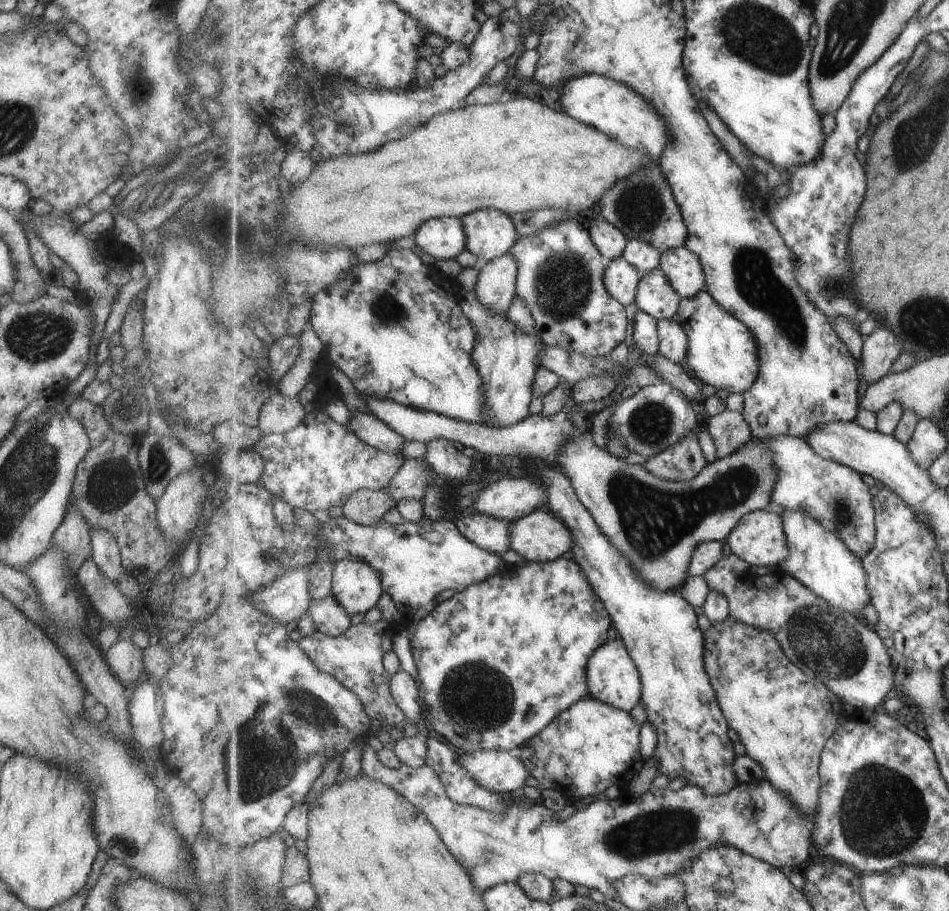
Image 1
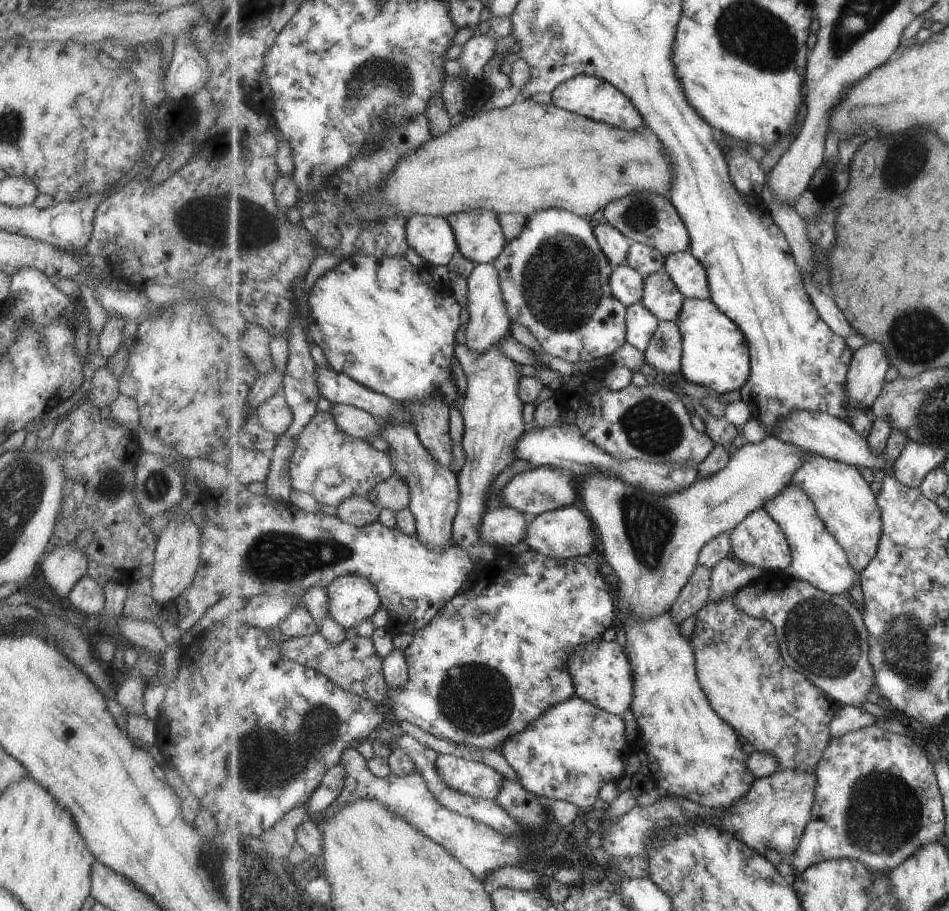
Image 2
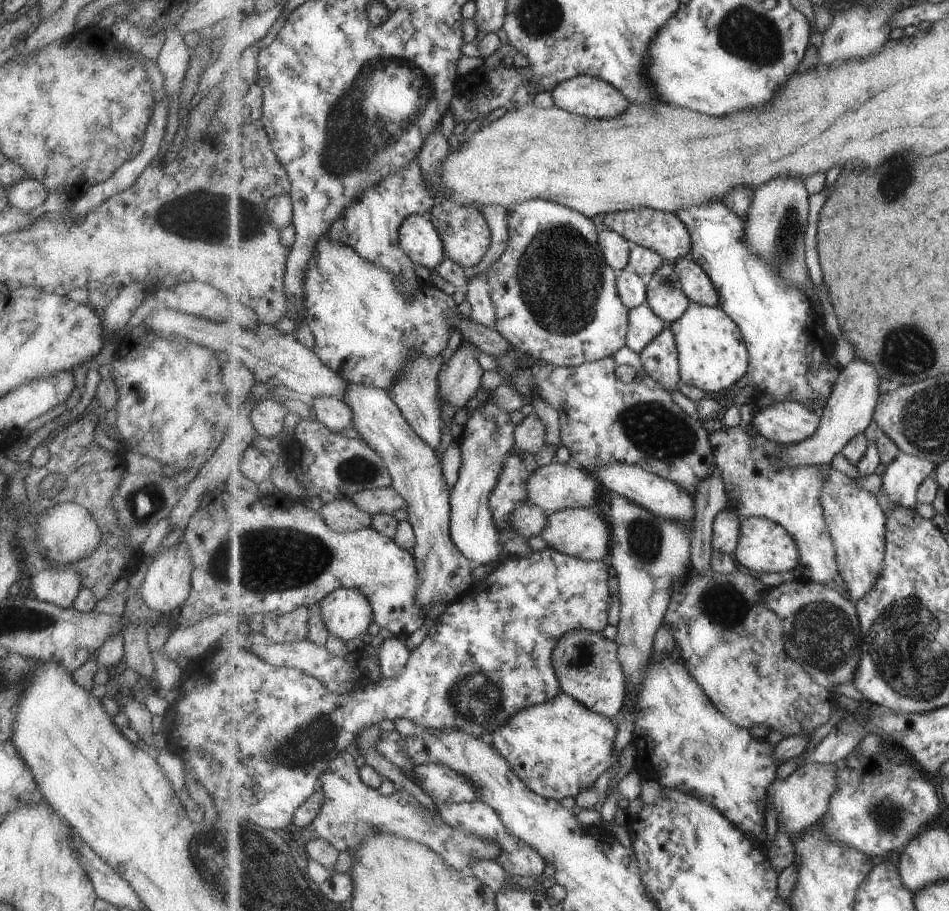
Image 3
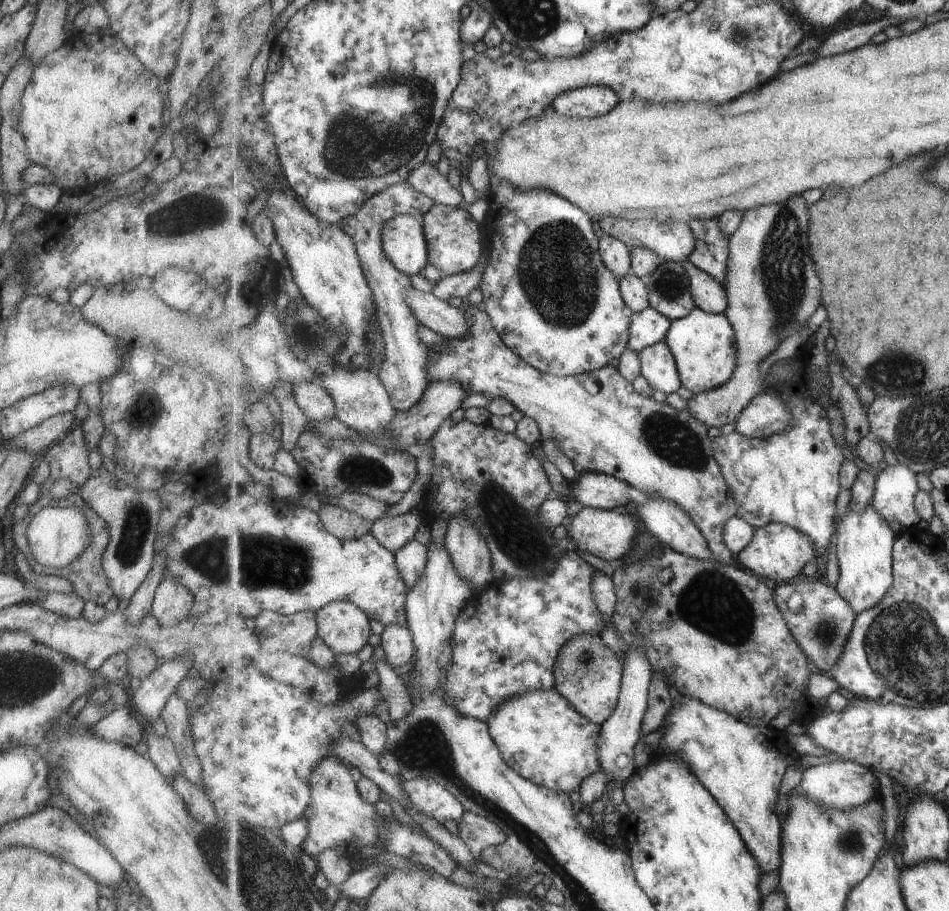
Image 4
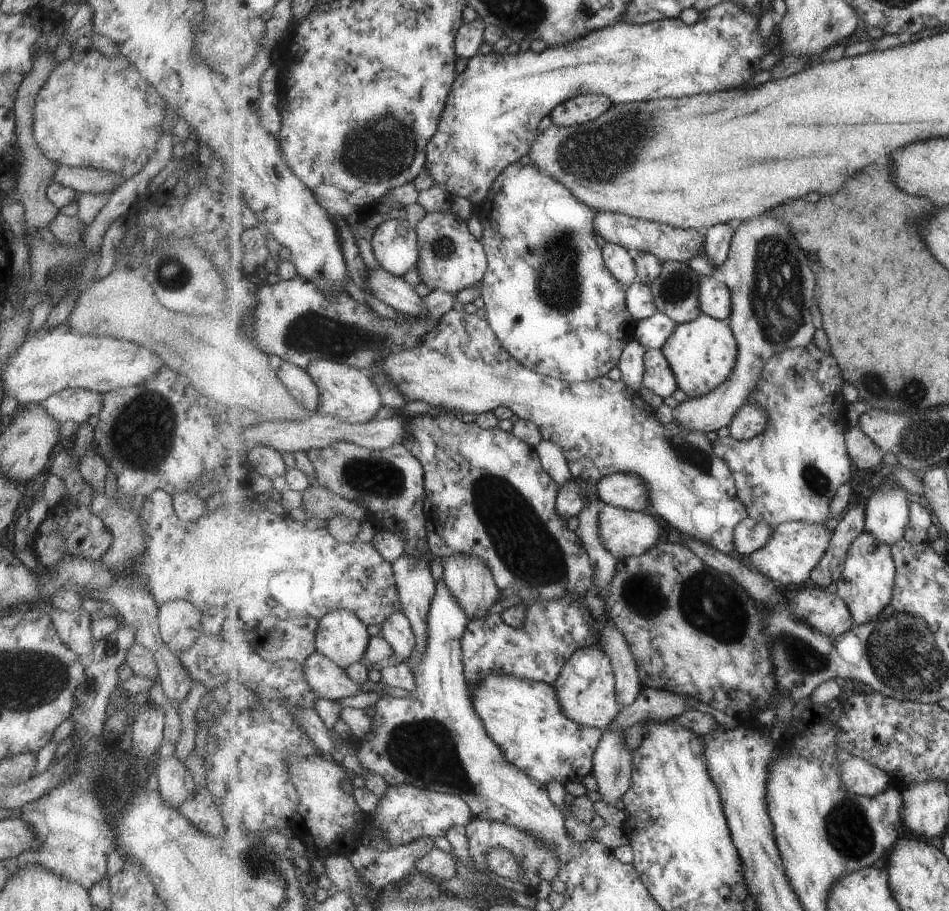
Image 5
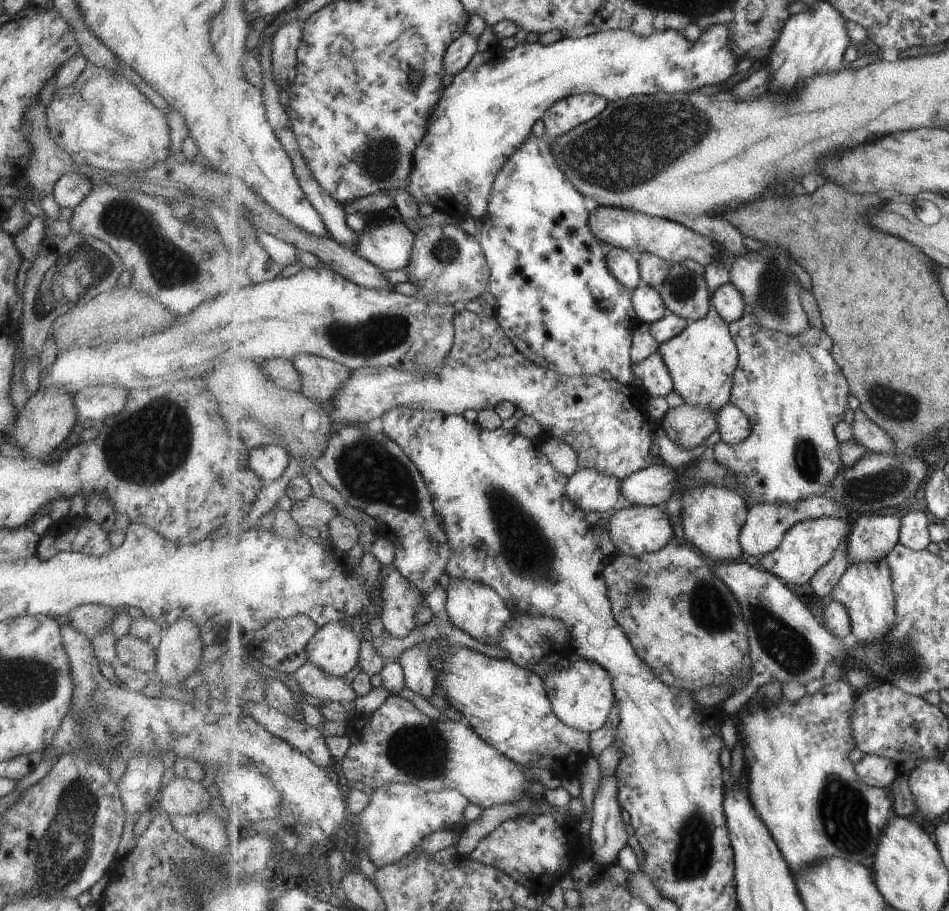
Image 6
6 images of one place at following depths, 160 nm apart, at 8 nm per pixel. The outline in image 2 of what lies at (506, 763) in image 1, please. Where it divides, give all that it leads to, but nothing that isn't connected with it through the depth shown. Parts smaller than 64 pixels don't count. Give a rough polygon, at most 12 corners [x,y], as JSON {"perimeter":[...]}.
{"perimeter":[[440,753],[449,788],[495,800],[506,779],[486,764]]}

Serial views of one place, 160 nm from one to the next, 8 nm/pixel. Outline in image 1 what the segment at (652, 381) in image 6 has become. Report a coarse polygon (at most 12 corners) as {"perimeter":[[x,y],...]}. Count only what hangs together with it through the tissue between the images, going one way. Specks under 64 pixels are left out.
{"perimeter":[[671,319],[658,322],[659,355],[688,358],[688,332]]}

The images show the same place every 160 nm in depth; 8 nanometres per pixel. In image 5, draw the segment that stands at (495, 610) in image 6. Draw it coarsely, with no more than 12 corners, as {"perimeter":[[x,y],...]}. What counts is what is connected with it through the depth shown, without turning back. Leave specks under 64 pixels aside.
{"perimeter":[[444,559],[444,580],[469,619],[502,598],[487,562]]}

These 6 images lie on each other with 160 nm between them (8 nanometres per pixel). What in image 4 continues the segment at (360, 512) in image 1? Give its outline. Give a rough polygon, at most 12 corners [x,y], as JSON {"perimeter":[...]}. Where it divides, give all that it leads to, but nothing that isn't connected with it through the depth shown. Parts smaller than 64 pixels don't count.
{"perimeter":[[335,505],[319,514],[326,529],[345,540],[371,533],[370,520]]}

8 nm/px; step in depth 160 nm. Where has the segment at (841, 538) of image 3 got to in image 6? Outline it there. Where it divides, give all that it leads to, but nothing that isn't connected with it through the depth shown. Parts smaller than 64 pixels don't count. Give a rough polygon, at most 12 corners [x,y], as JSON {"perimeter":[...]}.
{"perimeter":[[887,559],[851,565],[833,589],[852,640],[879,641],[896,625]]}

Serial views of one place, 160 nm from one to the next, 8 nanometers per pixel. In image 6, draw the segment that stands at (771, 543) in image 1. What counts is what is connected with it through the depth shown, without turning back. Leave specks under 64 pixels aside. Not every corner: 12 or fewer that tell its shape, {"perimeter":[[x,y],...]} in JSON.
{"perimeter":[[845,516],[805,519],[759,560],[807,584],[854,529]]}

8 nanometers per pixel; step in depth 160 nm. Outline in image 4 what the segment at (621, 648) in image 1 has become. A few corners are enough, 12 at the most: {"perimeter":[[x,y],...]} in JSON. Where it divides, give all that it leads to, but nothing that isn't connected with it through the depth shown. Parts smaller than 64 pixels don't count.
{"perimeter":[[601,636],[561,649],[556,689],[596,725],[615,712],[624,666]]}

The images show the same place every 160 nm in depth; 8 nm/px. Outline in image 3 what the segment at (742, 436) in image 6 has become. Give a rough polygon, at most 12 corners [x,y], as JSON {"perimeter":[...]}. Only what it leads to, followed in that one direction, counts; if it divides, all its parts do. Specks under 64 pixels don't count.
{"perimeter":[[799,401],[766,403],[751,424],[781,445],[820,428],[819,411]]}

